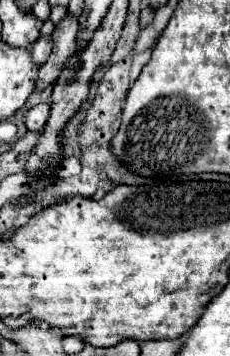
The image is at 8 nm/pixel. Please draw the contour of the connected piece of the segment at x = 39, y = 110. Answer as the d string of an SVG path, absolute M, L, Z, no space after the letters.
M47 102L33 106L33 108L27 112L27 116L25 116L25 126L27 126L27 130L41 130L43 124L47 122L49 110L51 110L51 106L49 106Z

